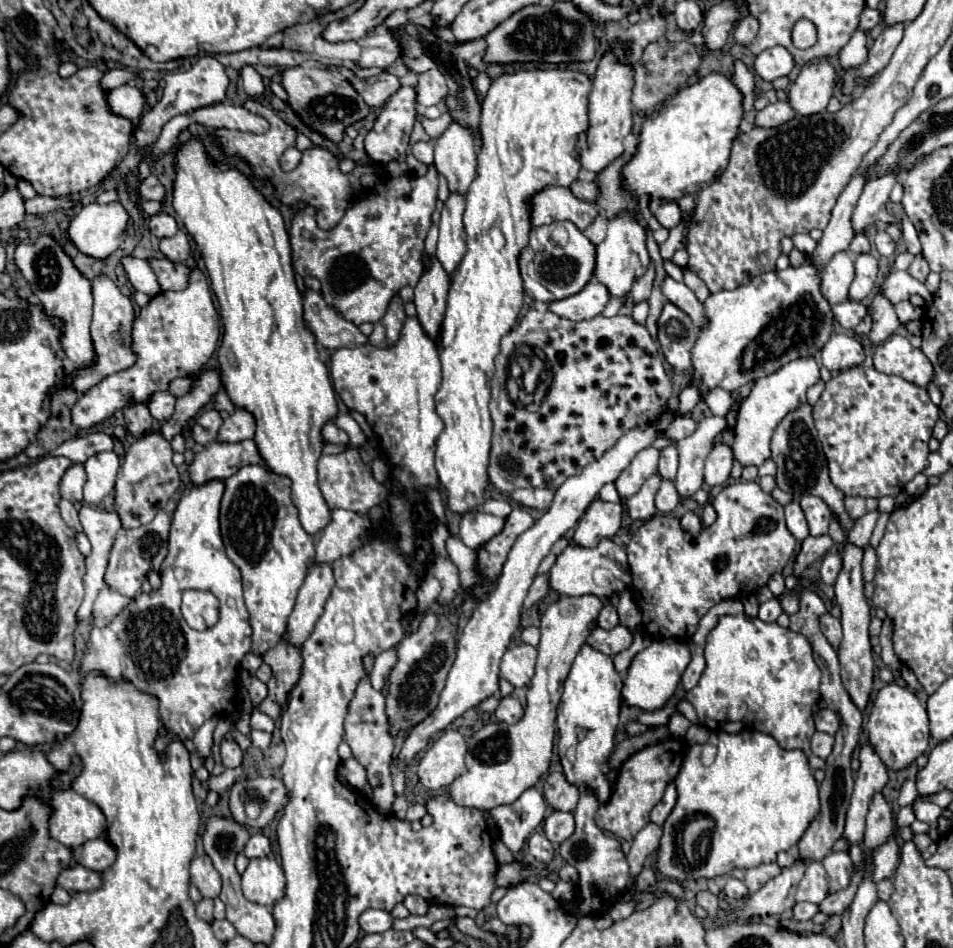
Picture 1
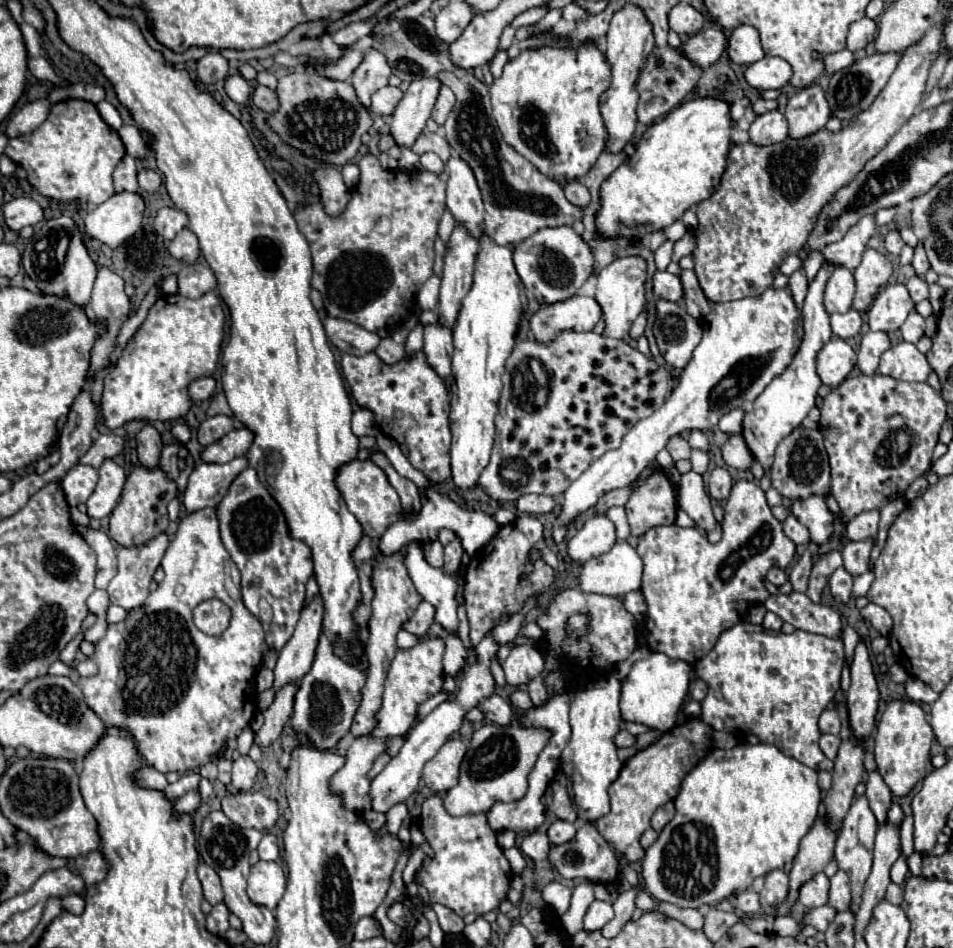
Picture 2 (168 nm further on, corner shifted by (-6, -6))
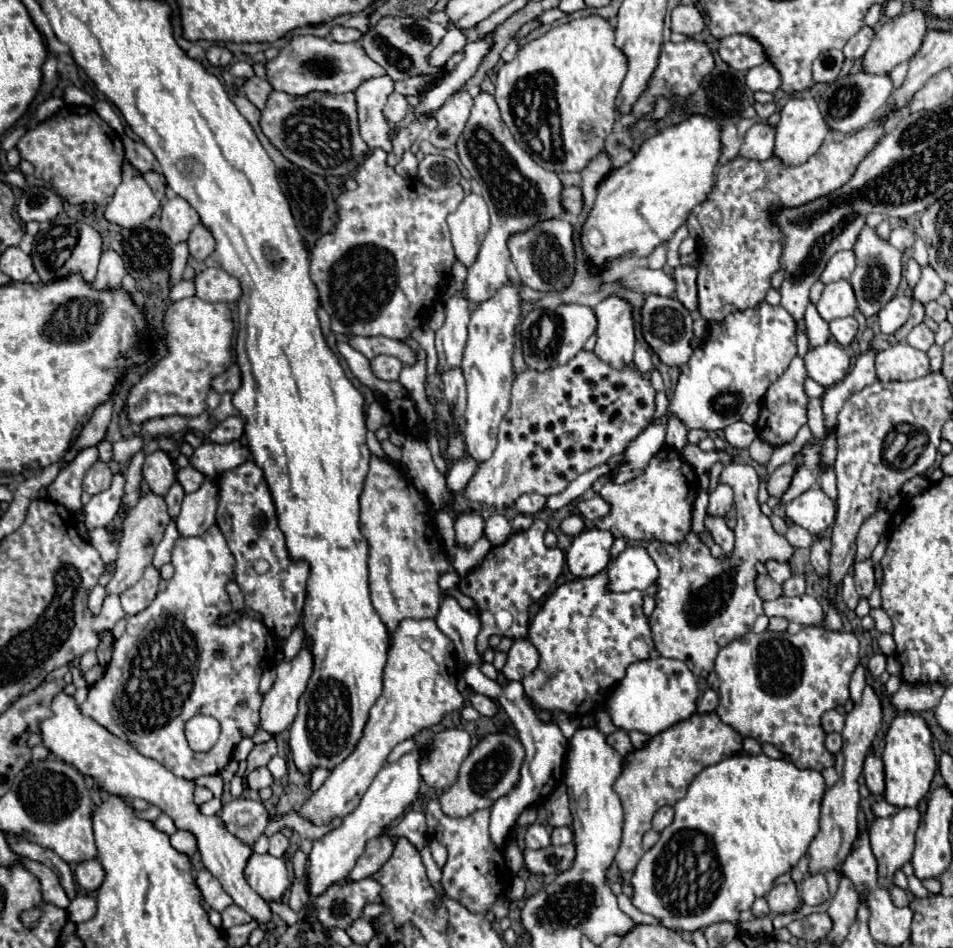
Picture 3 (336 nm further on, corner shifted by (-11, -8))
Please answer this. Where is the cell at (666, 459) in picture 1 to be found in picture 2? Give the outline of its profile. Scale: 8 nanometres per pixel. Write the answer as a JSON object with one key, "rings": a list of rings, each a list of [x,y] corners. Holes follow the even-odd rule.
{"rings":[[[676,434],[674,438],[670,438],[670,442],[666,444],[666,450],[672,454],[674,460],[690,458],[690,446],[688,446],[688,442],[680,434]]]}

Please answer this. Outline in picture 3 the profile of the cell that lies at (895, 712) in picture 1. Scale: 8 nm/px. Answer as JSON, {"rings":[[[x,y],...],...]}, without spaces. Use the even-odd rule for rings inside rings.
{"rings":[[[899,714],[893,718],[887,734],[885,734],[885,800],[897,808],[913,808],[921,802],[921,798],[929,792],[931,780],[937,770],[937,758],[933,752],[933,736],[927,722],[919,714]]]}

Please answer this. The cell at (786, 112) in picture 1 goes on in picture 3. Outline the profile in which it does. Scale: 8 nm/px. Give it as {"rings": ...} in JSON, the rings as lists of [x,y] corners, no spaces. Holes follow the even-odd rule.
{"rings":[[[759,122],[751,126],[749,132],[745,134],[745,142],[739,154],[755,160],[767,160],[773,156],[773,150],[775,150],[775,126]]]}

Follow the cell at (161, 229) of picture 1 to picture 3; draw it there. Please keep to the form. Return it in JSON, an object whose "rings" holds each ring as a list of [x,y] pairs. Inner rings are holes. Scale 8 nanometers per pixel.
{"rings":[[[179,196],[169,198],[161,212],[161,230],[173,242],[185,242],[191,228],[199,224],[199,214]]]}

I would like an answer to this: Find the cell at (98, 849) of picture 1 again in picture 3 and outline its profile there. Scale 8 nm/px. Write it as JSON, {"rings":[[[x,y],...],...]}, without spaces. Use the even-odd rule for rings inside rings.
{"rings":[[[87,860],[87,862],[81,862],[77,866],[75,878],[77,878],[79,888],[83,888],[85,892],[93,892],[93,890],[97,890],[103,884],[105,870],[103,870],[99,860]]]}

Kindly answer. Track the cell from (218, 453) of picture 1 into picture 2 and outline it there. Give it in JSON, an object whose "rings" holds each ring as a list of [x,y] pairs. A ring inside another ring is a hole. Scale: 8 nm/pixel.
{"rings":[[[234,458],[228,464],[206,464],[200,462],[188,478],[188,488],[184,492],[186,510],[202,510],[208,506],[216,506],[230,488],[230,482],[248,466],[248,460]]]}

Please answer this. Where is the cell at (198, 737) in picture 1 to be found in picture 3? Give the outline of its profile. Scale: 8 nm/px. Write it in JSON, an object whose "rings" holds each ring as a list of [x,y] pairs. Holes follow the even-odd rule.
{"rings":[[[219,773],[214,775],[201,776],[194,780],[197,786],[204,786],[211,790],[214,797],[220,798],[223,793],[224,783]]]}

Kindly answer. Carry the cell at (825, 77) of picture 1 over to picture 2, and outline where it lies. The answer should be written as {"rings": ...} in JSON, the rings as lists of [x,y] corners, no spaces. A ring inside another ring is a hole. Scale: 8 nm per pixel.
{"rings":[[[818,84],[798,90],[786,104],[786,122],[790,138],[806,138],[822,130],[830,118],[824,90]]]}

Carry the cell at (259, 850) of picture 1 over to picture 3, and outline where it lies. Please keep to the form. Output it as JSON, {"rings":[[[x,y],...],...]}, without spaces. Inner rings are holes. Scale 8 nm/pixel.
{"rings":[[[277,832],[277,834],[273,834],[269,838],[269,854],[275,856],[275,858],[281,858],[285,854],[287,846],[289,846],[289,842],[287,842],[287,838],[281,832]]]}

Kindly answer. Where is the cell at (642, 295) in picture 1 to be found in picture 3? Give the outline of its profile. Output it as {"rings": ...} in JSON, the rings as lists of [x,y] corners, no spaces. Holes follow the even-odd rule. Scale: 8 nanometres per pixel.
{"rings":[[[635,342],[635,368],[639,368],[639,372],[647,374],[651,368],[653,368],[653,362],[651,362],[651,354],[649,350],[645,348],[645,344],[641,342]]]}

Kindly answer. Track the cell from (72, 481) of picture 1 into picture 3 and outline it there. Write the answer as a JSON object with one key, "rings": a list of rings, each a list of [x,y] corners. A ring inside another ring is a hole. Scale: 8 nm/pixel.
{"rings":[[[97,460],[97,462],[89,468],[89,472],[85,474],[83,490],[85,490],[87,494],[91,494],[91,496],[103,492],[103,490],[109,488],[109,484],[111,484],[111,476],[113,476],[113,472],[109,470],[109,466],[107,466],[105,462]]]}

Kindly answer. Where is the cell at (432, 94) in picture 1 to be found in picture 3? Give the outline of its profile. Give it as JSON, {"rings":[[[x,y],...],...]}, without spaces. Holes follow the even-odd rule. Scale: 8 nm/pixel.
{"rings":[[[457,92],[447,100],[439,112],[435,114],[435,120],[439,122],[437,128],[431,132],[431,144],[437,148],[455,148],[455,140],[459,138],[459,132],[463,132],[463,124],[467,122],[469,110],[471,110],[473,98],[469,92]]]}

